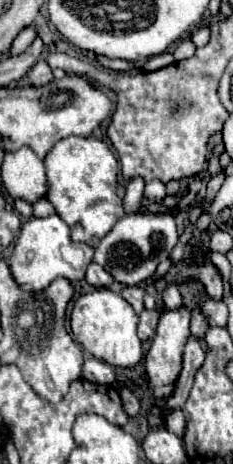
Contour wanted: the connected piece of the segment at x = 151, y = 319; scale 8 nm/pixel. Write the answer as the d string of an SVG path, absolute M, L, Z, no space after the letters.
M145 309L139 317L139 327L137 327L137 333L139 333L139 339L141 341L153 341L155 337L155 329L157 329L157 323L159 323L159 317L161 317L161 311L159 309Z

